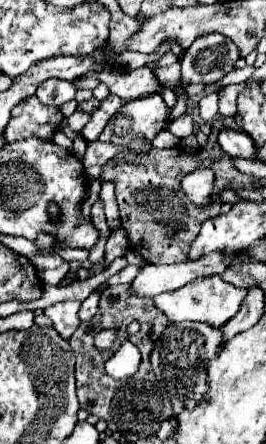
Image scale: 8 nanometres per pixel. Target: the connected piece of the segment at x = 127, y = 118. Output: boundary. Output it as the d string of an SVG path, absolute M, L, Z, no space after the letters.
M149 94L131 100L119 108L119 112L107 122L101 142L113 142L117 146L131 144L137 136L153 142L153 138L165 128L169 120L169 110L159 94Z

